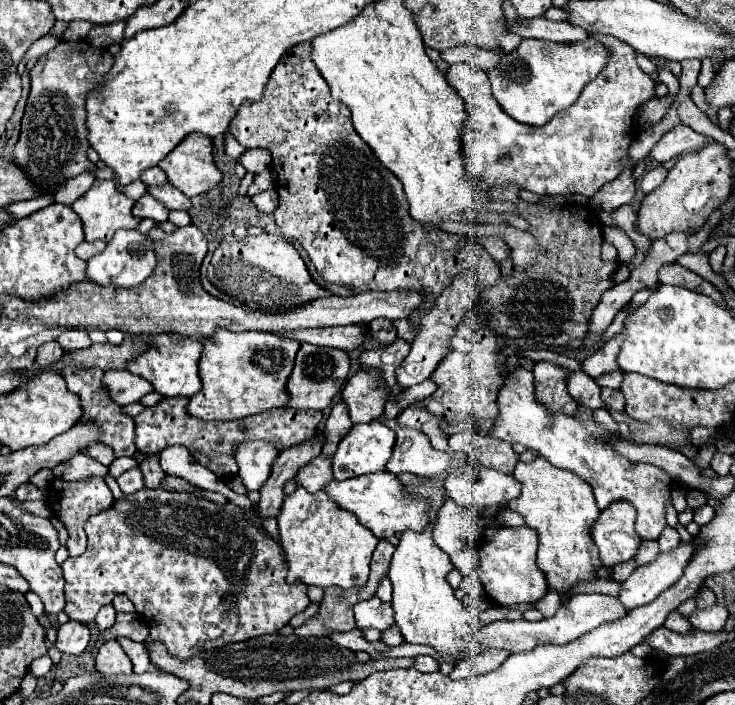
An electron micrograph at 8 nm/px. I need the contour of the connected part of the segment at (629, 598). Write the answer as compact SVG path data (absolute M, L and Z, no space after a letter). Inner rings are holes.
M695 542L679 544L675 550L659 554L653 564L635 568L635 572L625 582L621 582L617 600L627 610L653 602L663 590L667 590L675 580L683 576L683 570L691 560L693 552Z

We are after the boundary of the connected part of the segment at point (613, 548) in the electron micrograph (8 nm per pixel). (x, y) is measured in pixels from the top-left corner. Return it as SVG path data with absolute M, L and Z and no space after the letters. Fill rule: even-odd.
M615 502L601 512L601 516L591 526L591 538L599 548L601 564L611 568L615 564L631 560L641 538L633 528L635 508L629 502Z

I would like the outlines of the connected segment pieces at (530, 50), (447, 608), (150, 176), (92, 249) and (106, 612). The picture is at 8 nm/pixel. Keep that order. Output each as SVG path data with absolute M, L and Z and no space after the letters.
M529 38L529 40L521 40L521 44L513 52L503 54L499 66L489 70L487 76L489 76L495 100L513 120L527 124L527 126L543 126L557 112L565 110L579 98L585 84L591 82L593 78L597 78L597 74L605 68L607 56L609 56L607 48L603 44L599 44L595 38L587 38L581 44L555 44L555 42L543 42L543 40Z
M447 474L441 476L433 476L431 484L421 484L421 486L413 486L409 488L409 492L415 492L419 496L427 496L431 502L431 524L423 530L423 532L413 532L407 530L401 540L399 546L393 552L391 558L391 566L389 566L389 580L393 584L393 610L395 610L395 622L405 638L405 642L409 644L427 644L431 648L435 648L439 652L441 658L449 660L451 664L469 660L479 656L481 646L473 640L465 640L469 638L475 630L479 630L483 624L479 620L477 614L469 612L453 594L453 588L449 586L449 582L445 580L447 572L453 570L453 564L449 560L449 556L433 542L433 522L435 522L435 514L439 510L439 506L445 500L445 490L443 490L443 480L447 478Z
M147 168L143 174L141 174L141 180L147 184L147 186L161 186L161 184L167 184L167 176L161 168Z
M81 242L81 244L75 248L75 254L77 254L81 260L89 260L93 254L103 252L105 246L107 246L107 242Z
M111 604L103 606L103 608L99 610L97 618L95 618L97 628L99 628L99 630L107 630L107 628L111 628L113 622L115 622L115 616L117 616L117 612L115 612L115 608L113 608Z

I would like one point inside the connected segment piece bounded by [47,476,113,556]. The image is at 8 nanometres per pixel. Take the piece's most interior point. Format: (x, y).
(73, 502)

